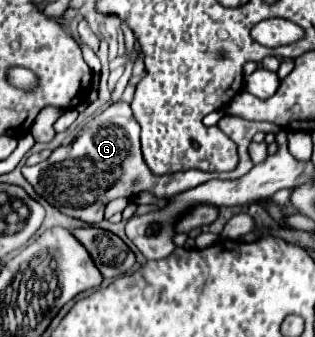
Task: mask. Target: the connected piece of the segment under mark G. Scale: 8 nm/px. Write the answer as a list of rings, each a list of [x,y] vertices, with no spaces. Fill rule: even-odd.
[[[113,103],[101,115],[93,117],[83,127],[83,131],[79,133],[79,137],[73,143],[55,149],[51,153],[51,157],[41,161],[39,165],[23,167],[23,171],[27,171],[27,175],[23,175],[23,177],[33,185],[35,193],[39,197],[43,197],[49,205],[53,205],[63,215],[97,225],[103,217],[103,207],[115,197],[127,197],[127,199],[131,197],[133,199],[143,191],[151,191],[155,197],[171,199],[187,189],[193,189],[193,187],[209,181],[211,177],[217,177],[217,179],[243,177],[253,167],[253,161],[247,153],[247,147],[249,147],[253,135],[259,131],[271,131],[271,133],[279,131],[279,127],[273,123],[245,121],[241,117],[231,117],[231,115],[221,117],[221,121],[217,125],[225,131],[225,135],[229,135],[229,139],[237,145],[237,151],[241,153],[239,165],[231,173],[203,173],[203,171],[191,169],[191,171],[179,171],[179,173],[163,175],[163,177],[153,175],[141,157],[141,143],[139,143],[141,129],[139,129],[137,119],[133,117],[131,107],[127,103]]]

